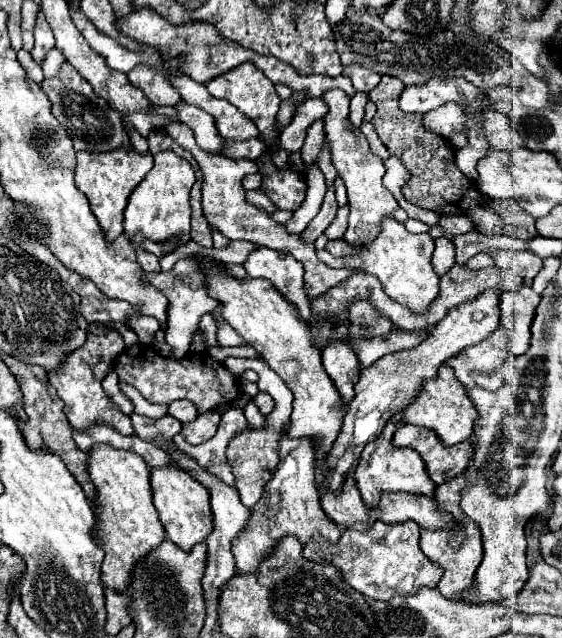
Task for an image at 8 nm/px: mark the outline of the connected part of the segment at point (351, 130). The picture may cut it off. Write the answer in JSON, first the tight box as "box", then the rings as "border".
{"box":[323,91,397,245],"border":[[[341,91],[341,95],[325,93],[323,101],[329,105],[329,113],[323,119],[325,121],[325,135],[329,139],[333,165],[345,181],[349,207],[351,207],[349,227],[347,227],[347,233],[343,235],[343,239],[351,245],[365,245],[377,237],[377,233],[381,231],[383,219],[391,217],[395,213],[397,201],[389,193],[389,189],[385,189],[381,183],[381,179],[385,175],[383,161],[371,153],[365,135],[357,127],[353,127],[353,123],[349,121],[349,97],[343,91]]]}

